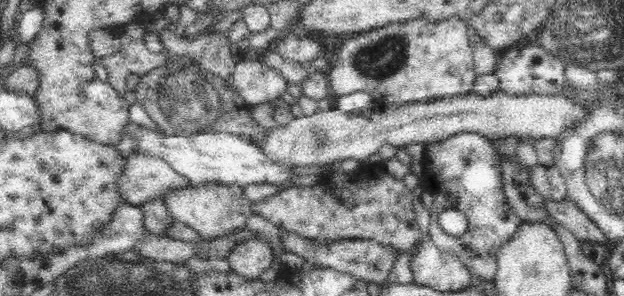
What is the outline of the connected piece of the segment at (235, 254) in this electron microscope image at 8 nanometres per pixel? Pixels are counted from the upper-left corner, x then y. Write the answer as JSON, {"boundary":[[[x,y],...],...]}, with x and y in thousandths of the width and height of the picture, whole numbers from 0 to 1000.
{"boundary":[[[412,797],[378,821],[365,861],[370,919],[397,946],[418,943],[426,909],[433,905],[439,865],[431,814]]]}

